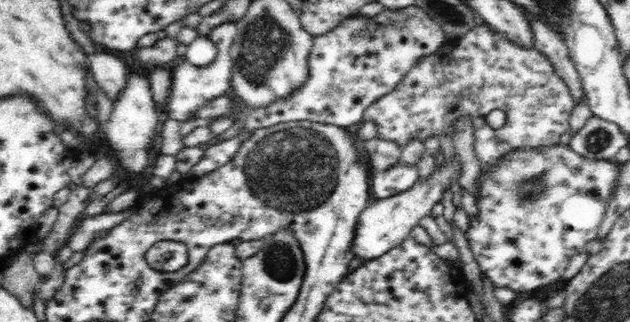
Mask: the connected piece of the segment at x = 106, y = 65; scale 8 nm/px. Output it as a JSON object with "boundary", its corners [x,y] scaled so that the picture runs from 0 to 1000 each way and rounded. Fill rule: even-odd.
{"boundary":[[[157,158],[140,174],[140,196],[148,220],[149,252],[173,307],[183,314],[189,289],[202,270],[198,196],[183,171]]]}

